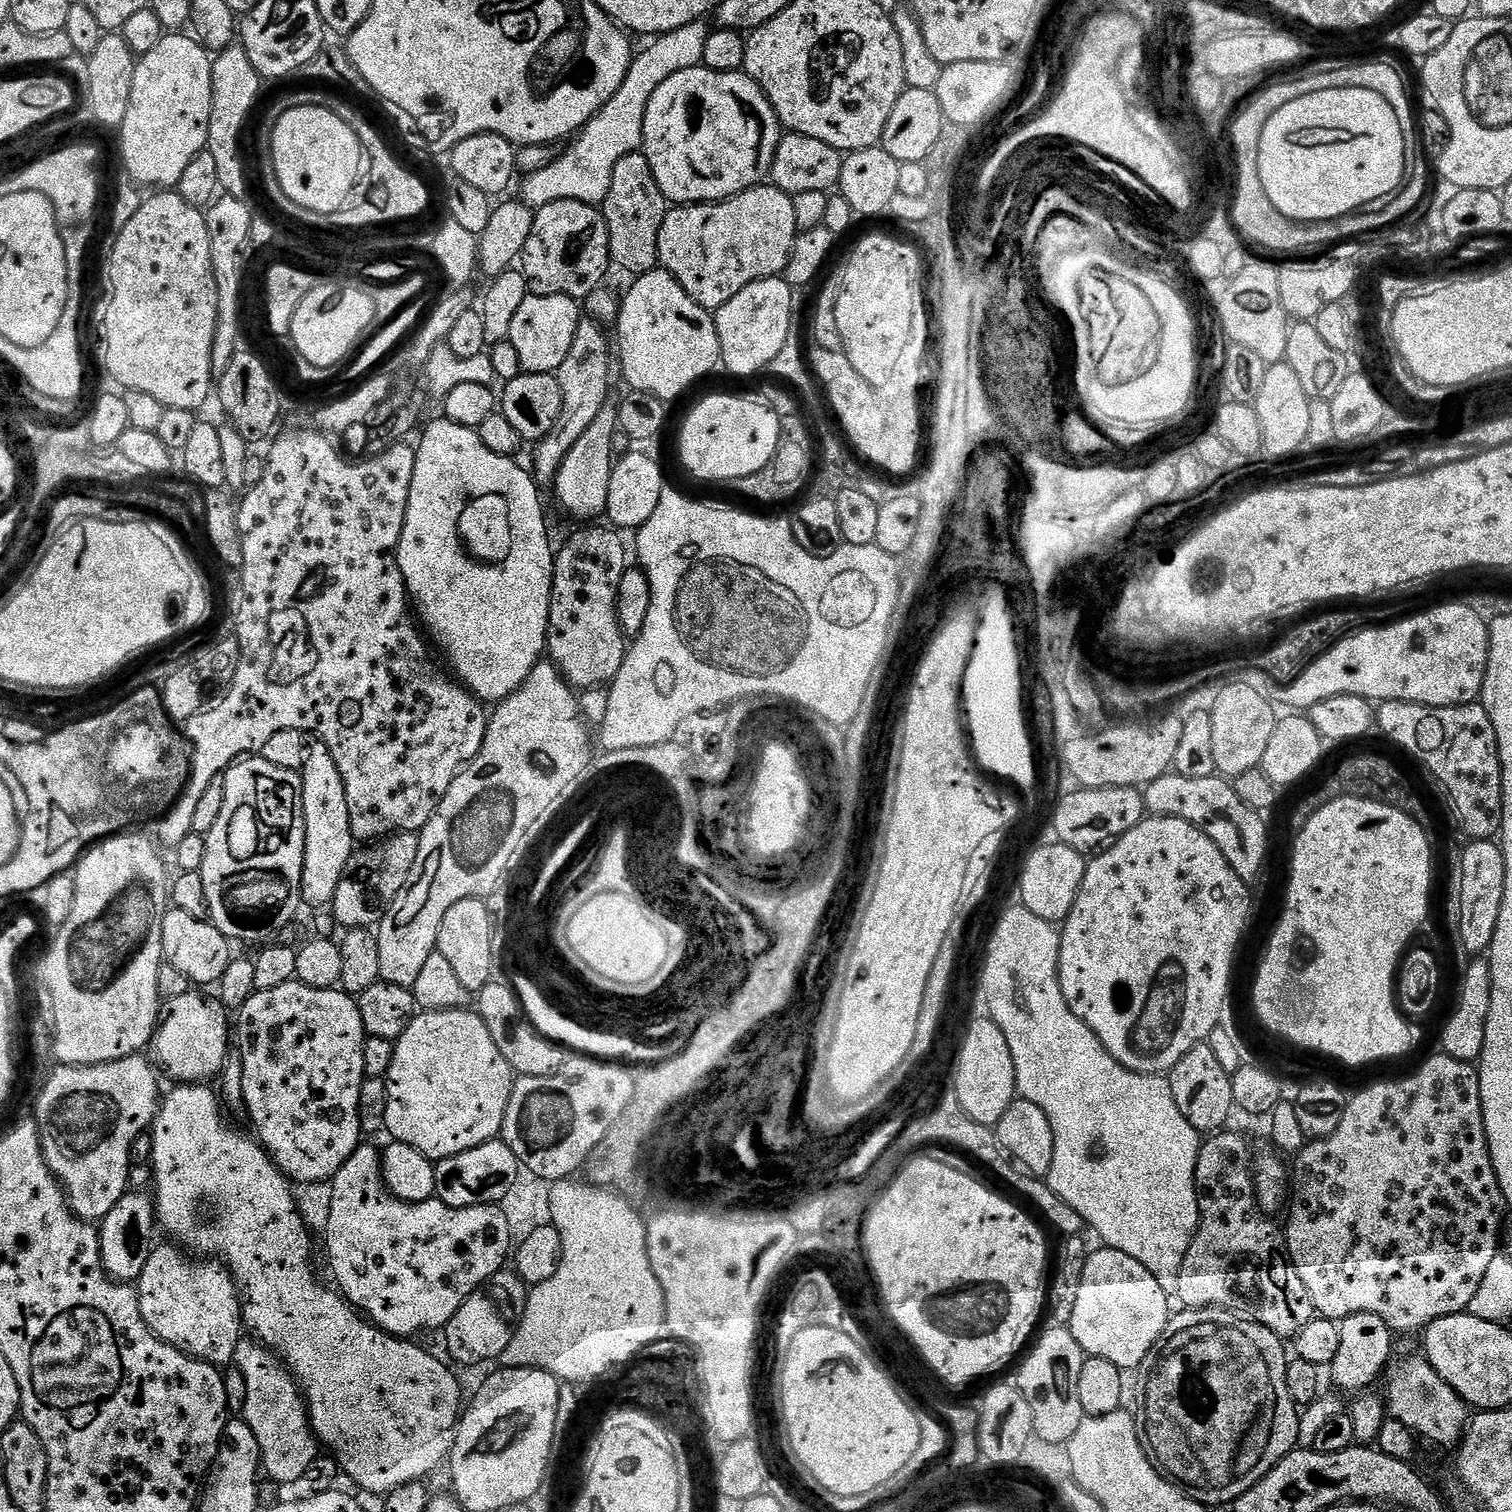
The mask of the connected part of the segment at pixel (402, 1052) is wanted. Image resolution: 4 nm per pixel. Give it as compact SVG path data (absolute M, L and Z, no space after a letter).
M455 1008L454 1010L438 1010L437 1012L429 1012L427 1010L421 1011L413 1020L410 1022L410 1026L406 1026L406 1034L402 1034L395 1040L396 1049L394 1050L394 1062L390 1062L390 1070L386 1077L388 1082L388 1101L386 1102L386 1122L384 1127L387 1135L392 1135L391 1139L398 1144L405 1144L406 1146L414 1146L414 1150L418 1150L428 1160L433 1162L438 1160L445 1160L450 1158L454 1154L462 1154L466 1150L470 1150L474 1146L482 1146L487 1140L495 1140L501 1135L503 1130L503 1119L506 1118L507 1107L510 1105L511 1090L514 1081L514 1073L512 1067L506 1062L506 1058L502 1058L502 1054L498 1050L497 1044L494 1042L494 1038L490 1038L490 1030L486 1030L486 1022L482 1022L479 1012L475 1010L469 1010L468 1008Z

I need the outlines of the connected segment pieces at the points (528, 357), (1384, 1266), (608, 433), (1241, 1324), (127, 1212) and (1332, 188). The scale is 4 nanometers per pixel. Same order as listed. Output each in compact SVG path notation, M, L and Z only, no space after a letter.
M529 294L522 302L514 323L510 326L507 340L518 350L518 362L525 373L534 376L555 374L566 359L570 345L574 342L574 330L578 330L582 319L582 308L569 296L534 296Z
M1437 1054L1405 1080L1388 1080L1385 1084L1372 1084L1362 1089L1353 1100L1351 1097L1345 1103L1342 1122L1338 1122L1338 1126L1328 1136L1309 1139L1295 1153L1294 1160L1296 1165L1290 1168L1290 1207L1286 1212L1288 1256L1292 1259L1294 1270L1298 1270L1298 1278L1302 1278L1302 1286L1306 1286L1306 1294L1310 1294L1312 1305L1323 1319L1339 1322L1354 1314L1374 1314L1382 1318L1382 1322L1386 1322L1393 1333L1420 1334L1438 1318L1468 1309L1474 1294L1478 1294L1478 1286L1482 1286L1482 1278L1486 1278L1486 1270L1490 1270L1490 1262L1494 1262L1501 1251L1500 1223L1506 1211L1502 1186L1498 1186L1488 1139L1484 1133L1480 1074L1472 1064Z
M612 398L605 402L599 416L587 427L582 438L575 443L563 460L554 481L554 489L563 508L572 516L588 522L607 511L609 480L612 477L612 446L619 427L619 403Z
M1194 1308L1180 1310L1168 1321L1166 1330L1158 1338L1158 1342L1146 1354L1138 1369L1140 1375L1140 1397L1136 1400L1134 1415L1136 1417L1136 1433L1140 1439L1142 1450L1146 1458L1154 1466L1154 1470L1162 1480L1168 1480L1175 1488L1180 1488L1192 1500L1199 1504L1211 1506L1211 1504L1231 1505L1246 1490L1253 1488L1282 1458L1286 1458L1297 1447L1296 1439L1300 1436L1300 1416L1298 1405L1290 1398L1290 1390L1286 1390L1286 1370L1290 1359L1289 1353L1284 1353L1285 1341L1275 1336L1269 1328L1262 1326L1257 1320L1241 1318L1228 1310L1219 1308Z
M129 1190L123 1198L99 1221L100 1257L104 1273L117 1282L135 1282L140 1279L142 1270L146 1270L146 1262L150 1262L150 1254L154 1247L158 1221L156 1218L156 1201L144 1192Z
M1364 89L1318 90L1277 111L1262 131L1258 174L1273 208L1293 222L1340 220L1359 212L1368 202L1400 191L1409 168L1403 144L1405 121L1386 98Z

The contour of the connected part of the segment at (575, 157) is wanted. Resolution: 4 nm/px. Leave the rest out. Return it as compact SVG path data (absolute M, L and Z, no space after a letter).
M695 20L686 26L678 26L678 30L663 32L651 41L649 48L644 48L632 57L632 65L628 68L622 86L618 86L618 94L594 114L589 124L580 129L578 135L561 151L556 161L550 162L545 169L538 170L523 177L523 203L535 210L550 202L577 200L593 206L603 205L606 194L610 190L610 178L614 178L614 166L626 158L626 154L641 151L644 143L644 123L646 122L646 106L650 106L650 98L654 98L654 90L666 82L674 74L682 70L690 70L703 65L706 54L706 38L710 31L704 20Z

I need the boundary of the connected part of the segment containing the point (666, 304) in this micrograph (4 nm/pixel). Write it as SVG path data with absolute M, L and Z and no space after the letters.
M657 266L650 272L631 281L632 289L619 301L619 316L614 321L614 344L618 349L618 372L624 375L627 386L634 392L658 396L665 402L676 400L695 380L700 380L715 364L721 363L718 330L713 313L698 306L682 290L679 282L663 268Z

